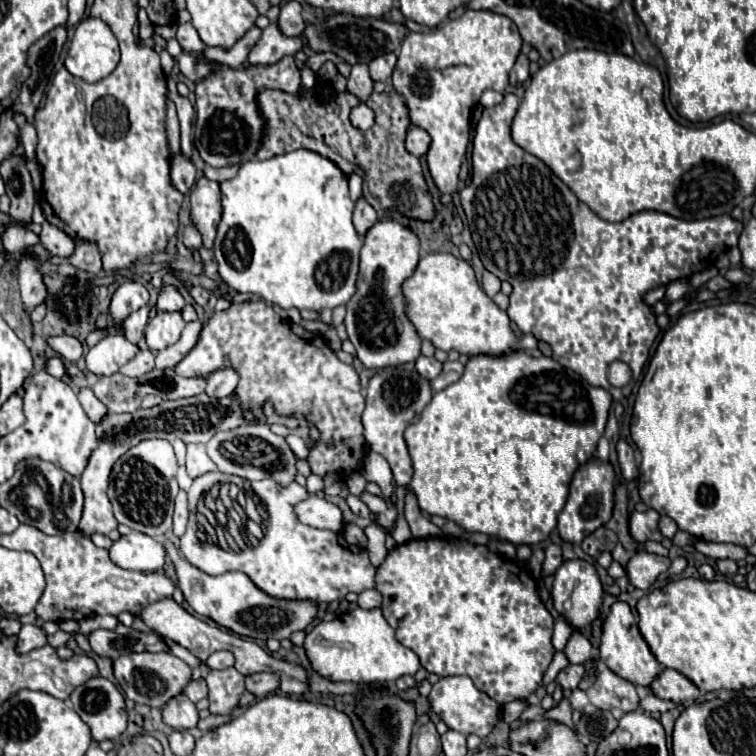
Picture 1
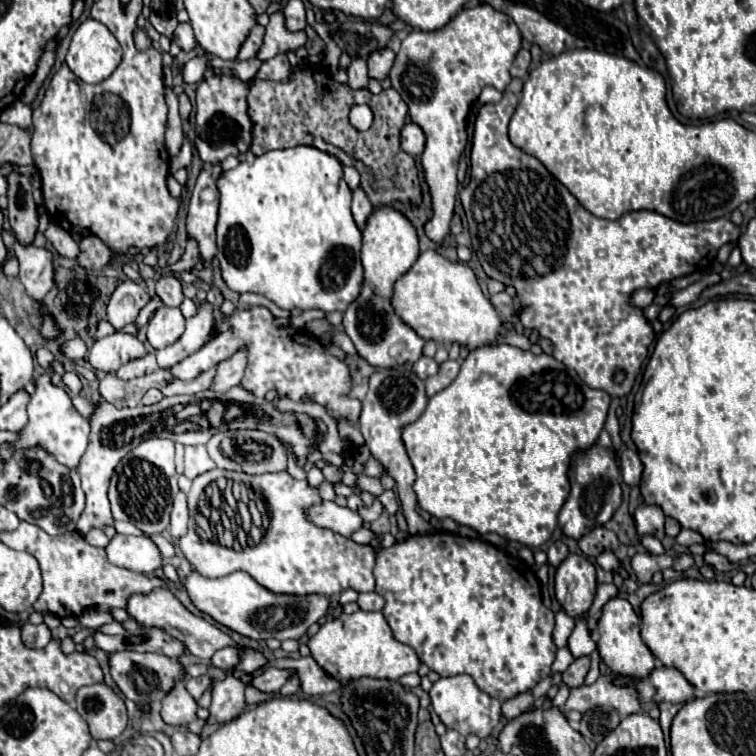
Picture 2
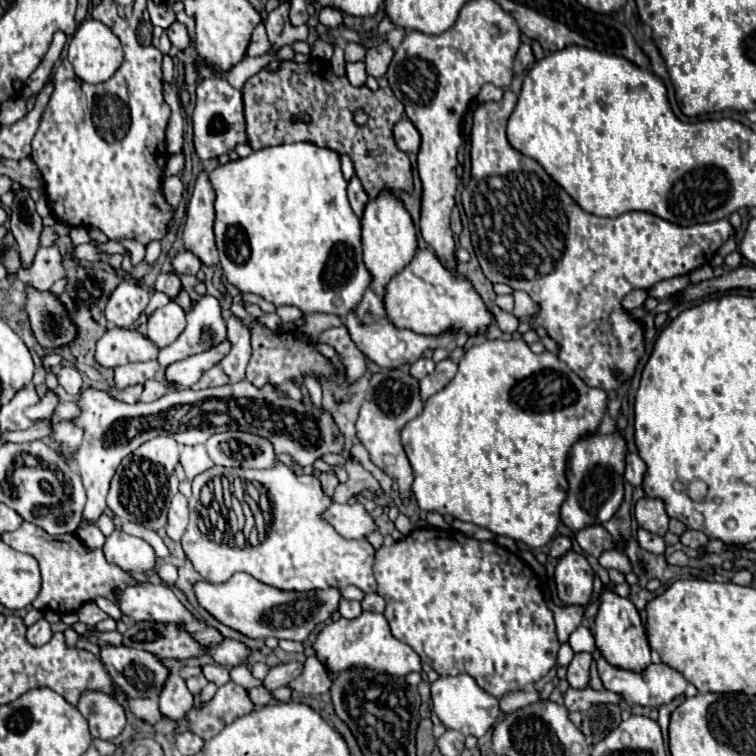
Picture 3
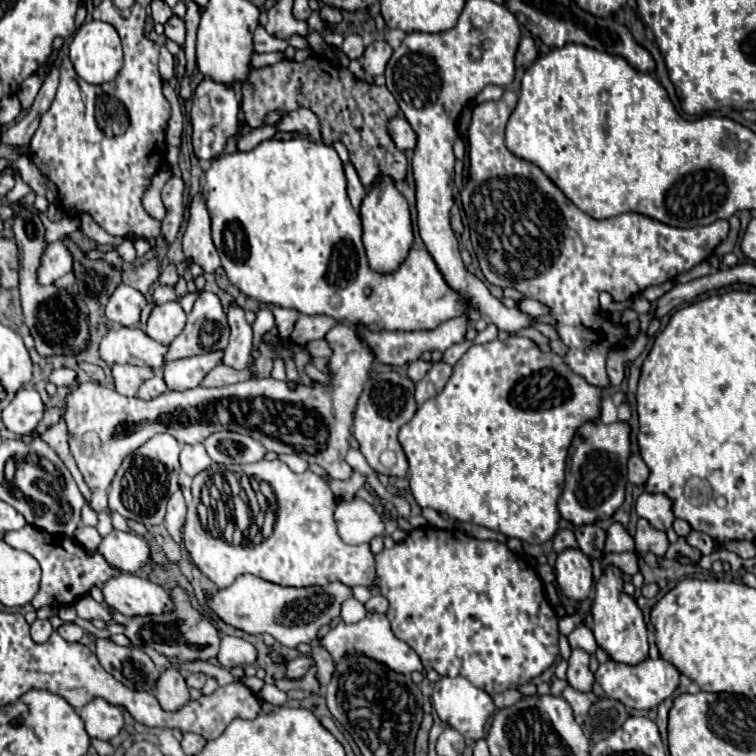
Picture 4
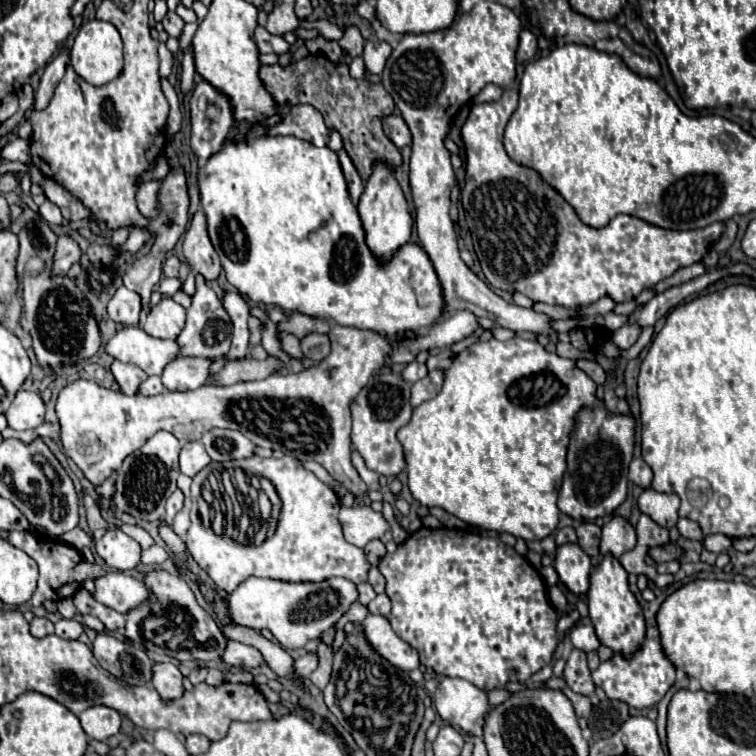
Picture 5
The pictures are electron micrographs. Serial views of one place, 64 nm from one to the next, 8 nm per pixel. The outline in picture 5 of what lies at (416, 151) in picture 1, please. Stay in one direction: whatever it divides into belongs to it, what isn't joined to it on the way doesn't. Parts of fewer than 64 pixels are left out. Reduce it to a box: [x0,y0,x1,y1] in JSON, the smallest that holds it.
[382,114,412,148]

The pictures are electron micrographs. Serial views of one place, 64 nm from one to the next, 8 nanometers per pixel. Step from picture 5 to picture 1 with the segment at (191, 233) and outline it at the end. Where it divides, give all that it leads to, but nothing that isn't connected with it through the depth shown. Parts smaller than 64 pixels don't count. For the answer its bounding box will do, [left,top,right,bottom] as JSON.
[190,178,220,250]

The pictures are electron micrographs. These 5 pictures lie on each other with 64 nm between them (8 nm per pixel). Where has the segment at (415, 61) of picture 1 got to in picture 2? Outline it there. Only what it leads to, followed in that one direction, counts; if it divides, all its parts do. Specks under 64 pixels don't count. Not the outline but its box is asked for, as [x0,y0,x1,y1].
[388,4,522,248]

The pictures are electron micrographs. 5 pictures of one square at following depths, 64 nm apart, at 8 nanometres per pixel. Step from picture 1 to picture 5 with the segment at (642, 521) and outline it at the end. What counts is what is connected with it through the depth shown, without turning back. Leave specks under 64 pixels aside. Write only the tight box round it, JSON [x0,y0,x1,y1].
[638,488,680,528]

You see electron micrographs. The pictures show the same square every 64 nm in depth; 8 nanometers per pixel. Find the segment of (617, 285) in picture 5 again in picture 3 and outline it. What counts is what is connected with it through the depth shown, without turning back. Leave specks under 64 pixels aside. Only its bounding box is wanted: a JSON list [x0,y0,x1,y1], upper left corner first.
[462,90,734,392]

